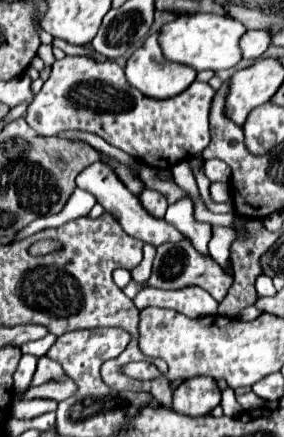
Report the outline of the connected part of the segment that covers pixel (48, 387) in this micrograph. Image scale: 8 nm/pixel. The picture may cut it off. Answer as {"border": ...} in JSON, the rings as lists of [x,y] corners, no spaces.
{"border":[[[68,378],[66,382],[48,382],[48,384],[30,388],[30,390],[24,394],[24,400],[30,400],[30,398],[46,398],[46,400],[62,402],[62,400],[66,400],[70,394],[74,394],[74,382],[70,382],[70,378]]]}

